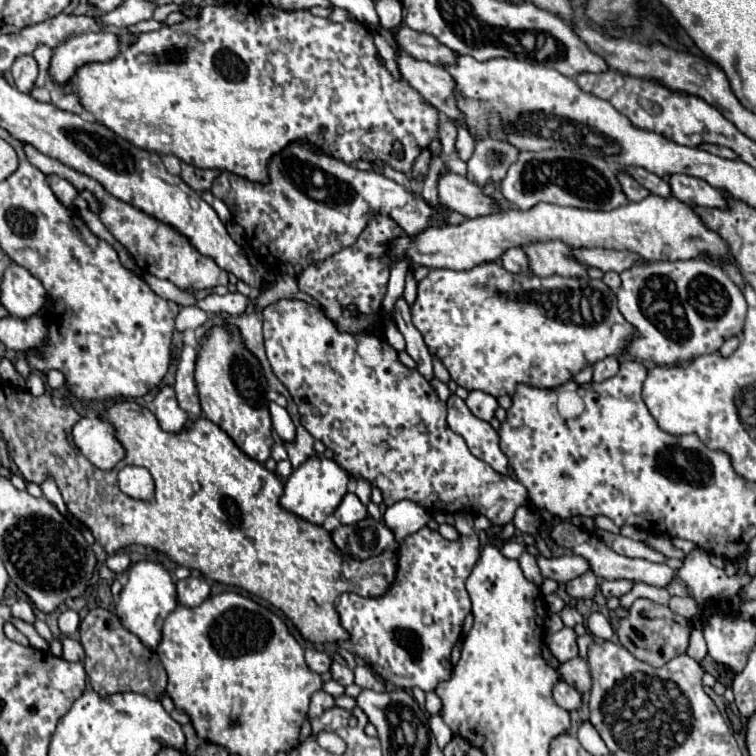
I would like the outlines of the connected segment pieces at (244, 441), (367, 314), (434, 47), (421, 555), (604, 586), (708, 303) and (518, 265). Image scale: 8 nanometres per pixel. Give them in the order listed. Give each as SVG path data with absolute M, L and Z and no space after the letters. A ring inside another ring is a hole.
M216 326L198 350L196 386L204 416L218 424L234 444L252 460L264 464L272 448L272 420L268 412L268 382L258 360L240 344L240 332L232 326Z
M384 214L372 216L364 232L358 236L358 240L352 246L340 250L338 254L330 256L324 262L310 264L298 276L300 290L310 294L320 304L326 318L332 320L340 332L374 334L378 312L382 310L382 298L386 294L388 274L392 268L390 246L400 236L404 236L404 230L390 216L384 216ZM350 306L356 306L358 316L350 314L348 310Z
M408 26L398 28L394 40L400 50L416 56L418 60L428 60L430 64L444 64L444 60L452 60L452 50L444 48L434 36L424 36Z
M458 516L456 530L460 538L446 540L428 526L420 528L398 548L396 578L382 596L362 598L358 594L342 594L336 604L340 624L350 634L350 652L360 656L376 674L382 676L382 680L392 682L396 688L412 690L418 686L424 692L432 692L442 680L448 680L452 676L450 652L462 632L466 614L470 614L470 598L464 584L480 558L480 540L472 528L472 518Z
M602 580L600 582L600 592L606 596L606 598L612 598L612 596L624 596L632 590L634 582L632 580Z
M704 258L676 260L676 262L644 262L624 270L622 286L616 292L620 314L638 330L638 336L628 346L628 354L654 362L658 366L680 364L694 356L716 352L724 340L742 332L746 316L746 298L742 290L728 278L728 274L714 262Z
M510 248L510 252L502 256L502 266L512 274L530 274L530 264L522 248Z

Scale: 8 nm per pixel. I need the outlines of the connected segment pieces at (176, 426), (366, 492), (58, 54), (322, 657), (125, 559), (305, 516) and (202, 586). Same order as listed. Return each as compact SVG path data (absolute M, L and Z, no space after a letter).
M164 386L160 392L156 392L152 400L152 408L158 424L166 432L180 432L180 428L184 428L184 424L188 422L188 414L176 404L172 386Z
M357 480L354 493L358 496L360 501L367 505L371 501L372 486L365 480Z
M84 32L68 38L54 50L50 62L50 76L54 82L68 82L76 68L88 62L108 62L118 56L120 38L112 32Z
M306 650L306 652L304 652L304 658L306 658L308 668L310 668L312 672L316 672L316 674L324 674L324 672L330 670L332 660L330 660L328 654L324 654L324 652L318 652L318 650Z
M126 552L112 554L112 556L108 556L108 560L106 560L106 566L108 566L112 572L116 572L116 574L122 574L122 572L126 572L126 570L128 570L128 566L130 566L130 556L128 556Z
M312 456L302 466L298 466L292 472L292 476L286 480L284 494L280 496L280 506L286 512L290 512L290 514L294 514L306 522L322 526L326 516L330 516L336 510L336 506L340 504L340 500L348 492L346 490L348 482L350 482L348 472L344 468L340 468L334 460Z
M184 578L176 582L176 596L182 606L196 606L202 604L210 596L210 584L204 578Z

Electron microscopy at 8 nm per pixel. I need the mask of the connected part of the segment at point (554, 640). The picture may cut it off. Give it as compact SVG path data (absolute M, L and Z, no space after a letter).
M562 628L556 634L550 634L546 638L546 644L550 648L550 652L560 660L560 662L568 662L574 656L578 656L578 646L576 646L576 634L570 628Z

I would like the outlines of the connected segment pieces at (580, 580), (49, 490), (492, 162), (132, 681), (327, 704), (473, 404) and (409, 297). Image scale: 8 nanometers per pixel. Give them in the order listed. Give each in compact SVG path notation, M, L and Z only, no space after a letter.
M586 572L574 580L570 580L566 584L566 592L570 598L576 598L576 600L586 600L586 598L594 598L598 590L598 578L592 574L592 572Z
M48 478L48 480L46 480L44 484L40 484L40 486L42 486L42 490L44 490L44 496L46 496L60 512L66 512L66 504L64 504L64 500L62 500L62 496L60 496L54 480Z
M480 140L480 144L476 144L474 156L468 160L466 178L478 186L484 186L486 180L500 182L516 156L516 148L504 144L502 140Z
M104 608L90 610L80 622L78 632L86 652L84 658L86 676L90 678L92 688L100 696L110 696L116 692L138 692L144 696L152 696L152 700L158 700L162 696L168 680L164 666L160 664L154 650L146 648L138 636L134 636L120 624L114 612L108 612Z
M318 690L318 692L312 696L312 700L310 700L308 718L316 718L316 716L320 716L324 710L328 710L328 708L332 708L332 706L334 706L334 698L332 698L328 692Z
M472 390L466 398L466 406L470 408L470 412L474 416L478 416L480 420L486 420L490 422L494 418L494 412L498 408L498 400L486 392L480 392L480 390Z
M408 268L405 281L406 285L403 296L409 304L409 306L411 306L414 303L417 296L417 281L415 280L412 272L410 272L410 268Z

